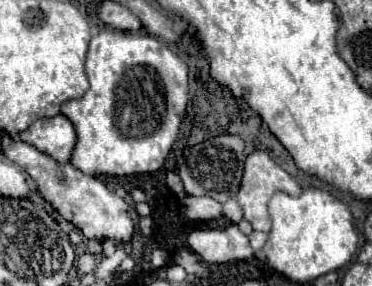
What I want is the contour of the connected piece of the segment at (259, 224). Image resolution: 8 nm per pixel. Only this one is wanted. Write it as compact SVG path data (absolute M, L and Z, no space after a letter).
M256 150L252 152L246 162L244 162L244 176L242 176L242 182L240 182L240 190L238 190L238 204L242 206L244 210L244 218L252 224L254 230L262 230L262 232L270 232L270 216L268 216L268 210L266 210L266 204L268 200L272 198L272 194L276 192L286 192L290 196L298 196L302 192L302 188L298 186L298 182L286 172L282 170L266 152L262 150Z

